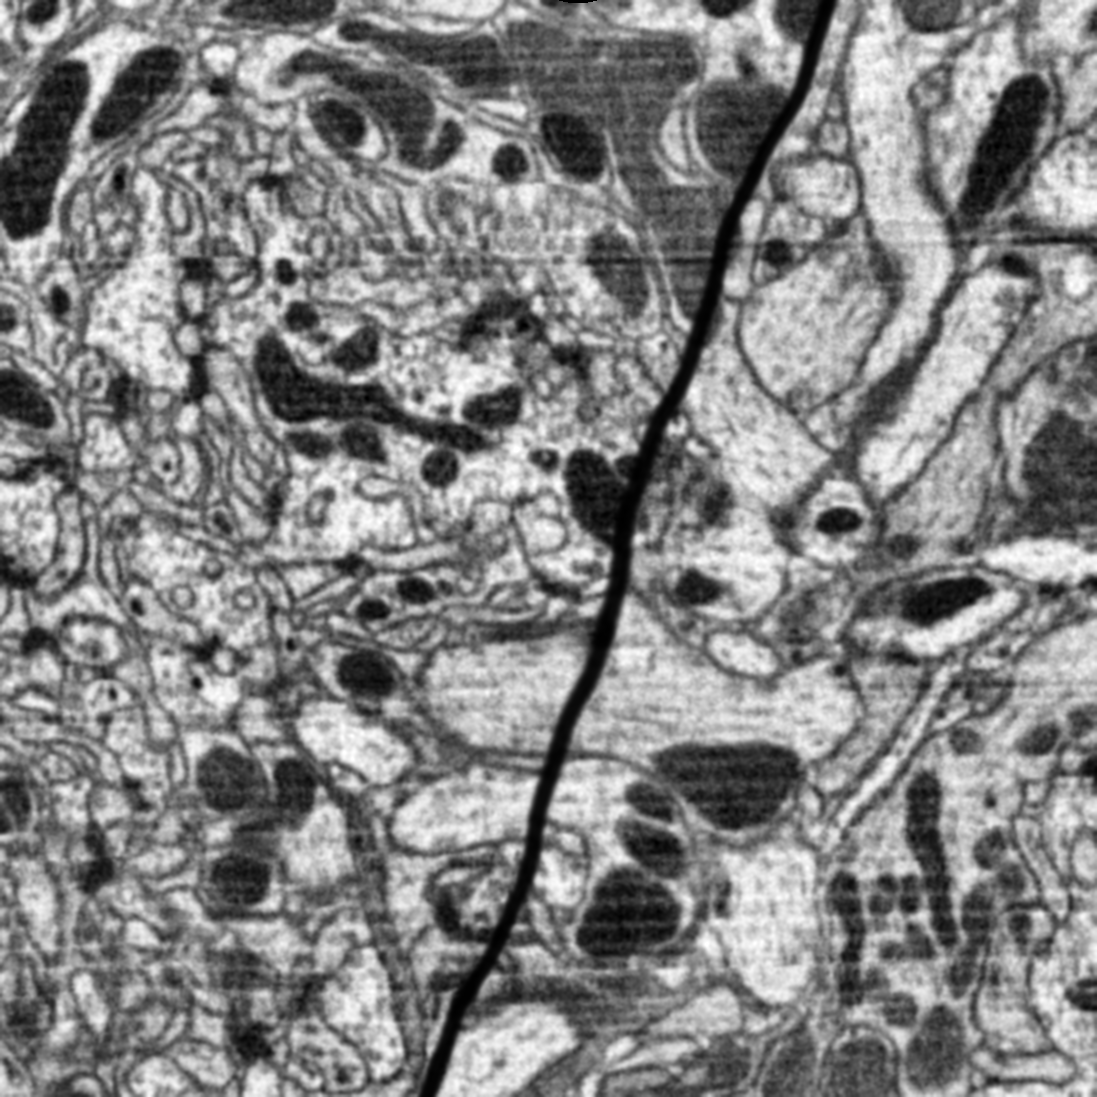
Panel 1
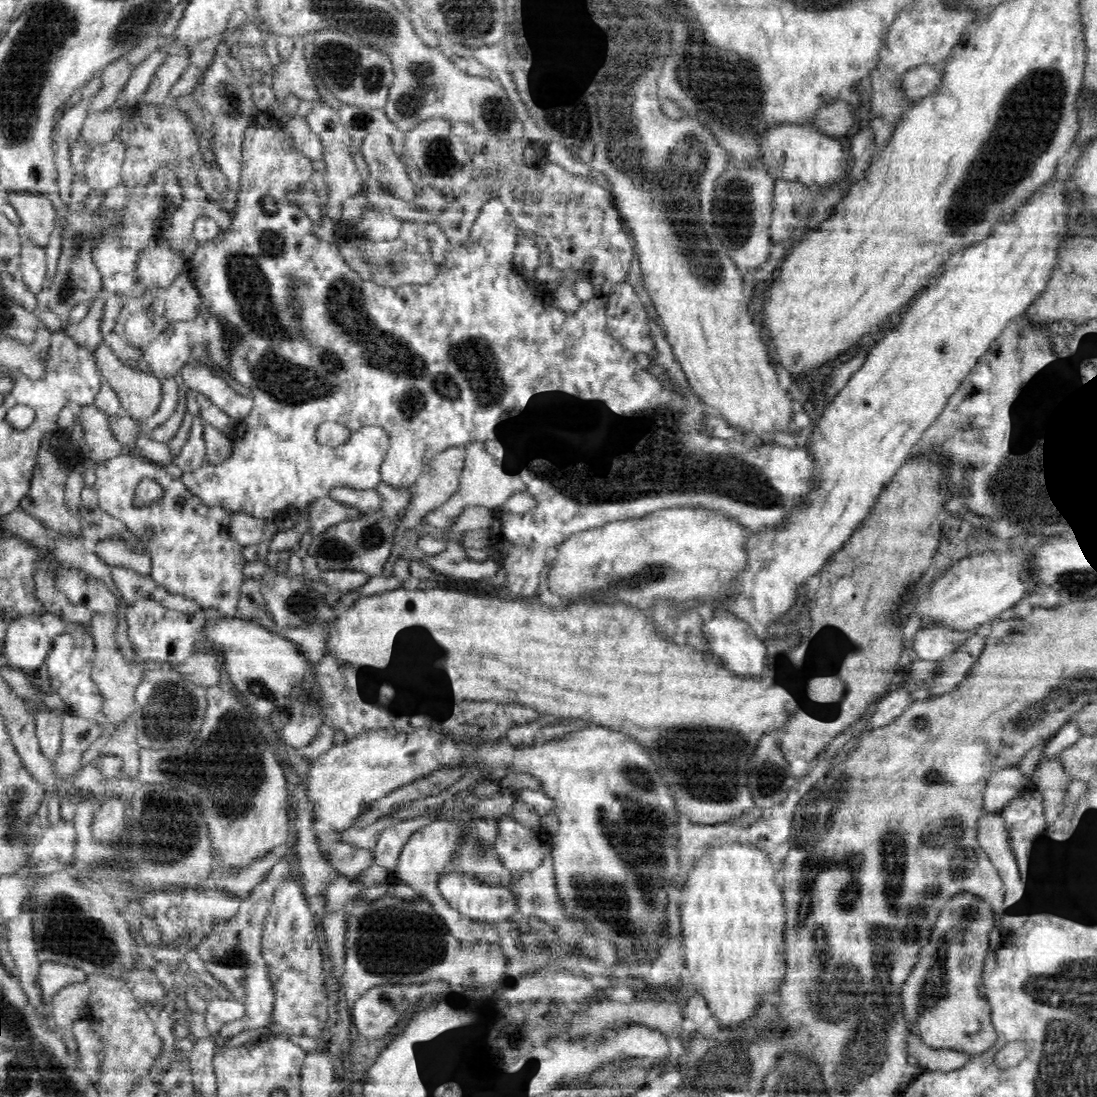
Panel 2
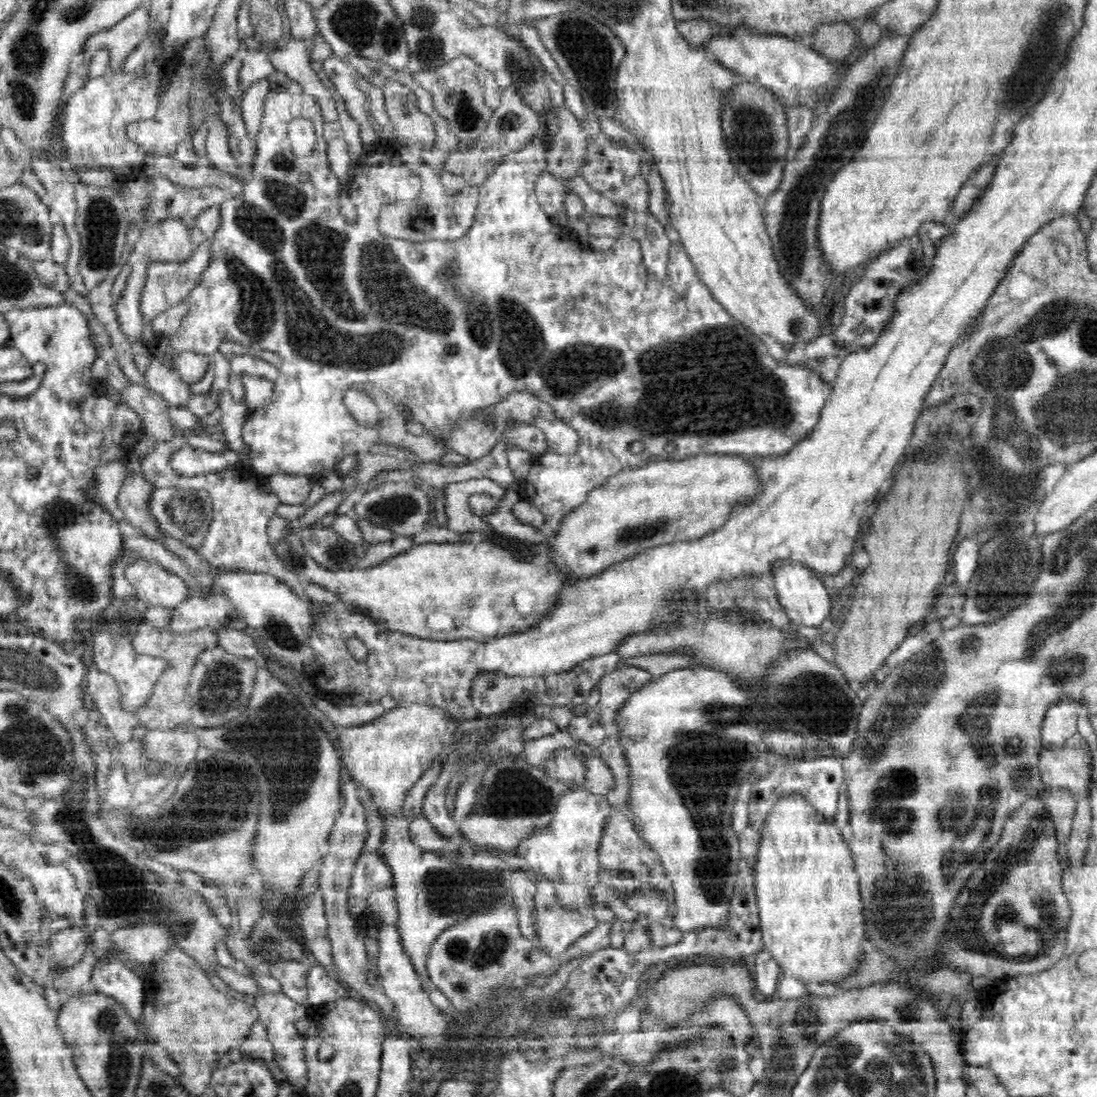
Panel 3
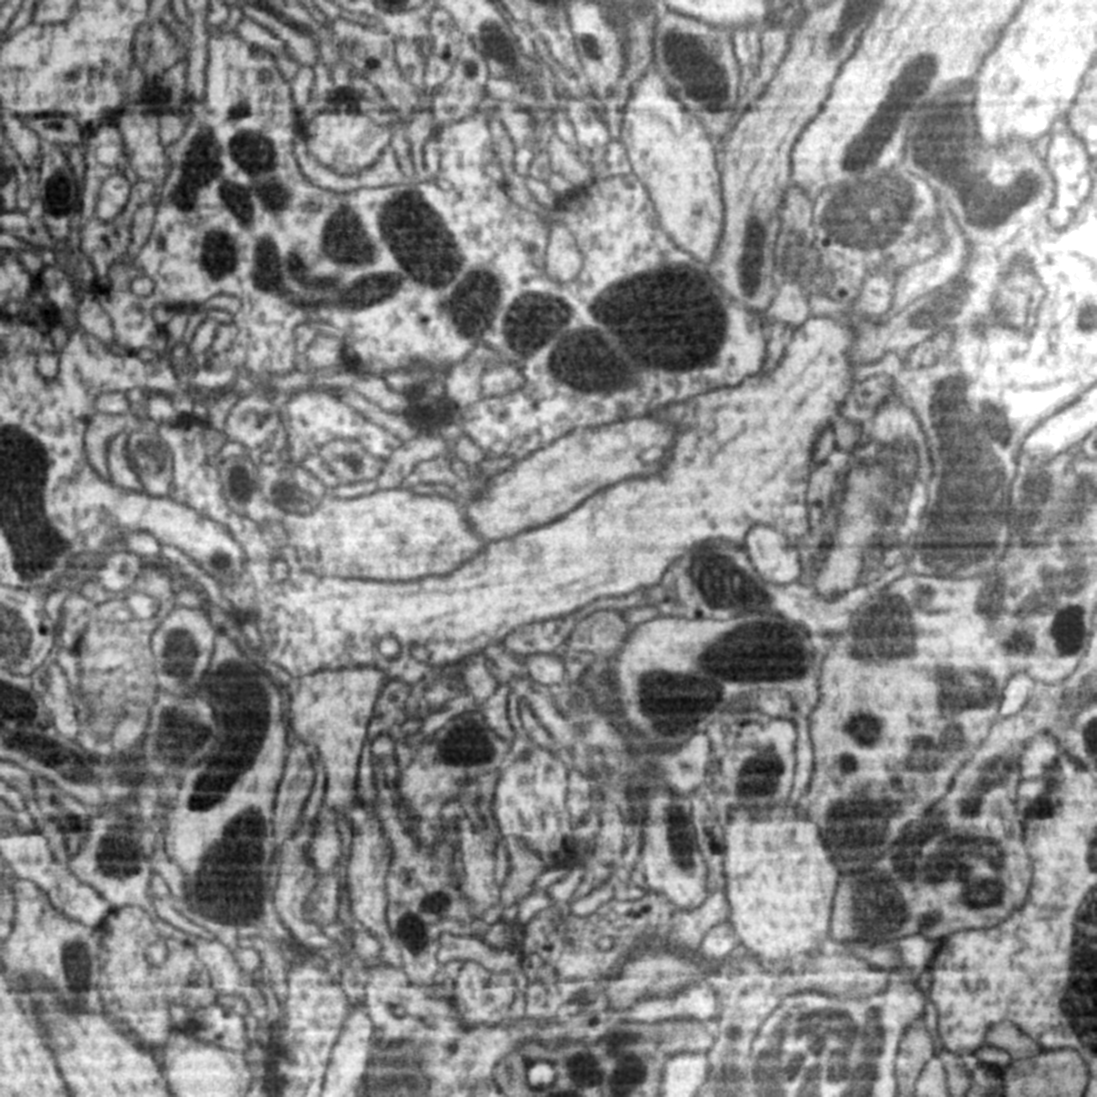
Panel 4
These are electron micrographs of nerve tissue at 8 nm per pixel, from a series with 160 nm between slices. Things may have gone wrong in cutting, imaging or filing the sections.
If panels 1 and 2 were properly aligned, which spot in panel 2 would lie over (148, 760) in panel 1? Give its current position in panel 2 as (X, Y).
(103, 693)

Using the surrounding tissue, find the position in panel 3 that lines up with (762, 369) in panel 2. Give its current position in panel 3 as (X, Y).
(793, 305)

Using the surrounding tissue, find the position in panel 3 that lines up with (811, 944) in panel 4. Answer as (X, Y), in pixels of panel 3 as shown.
(855, 992)

